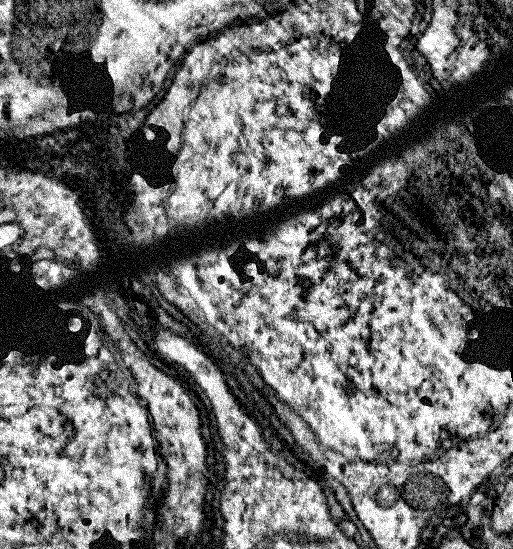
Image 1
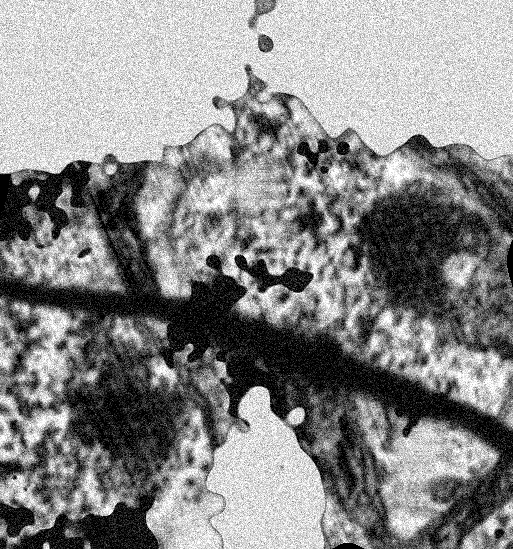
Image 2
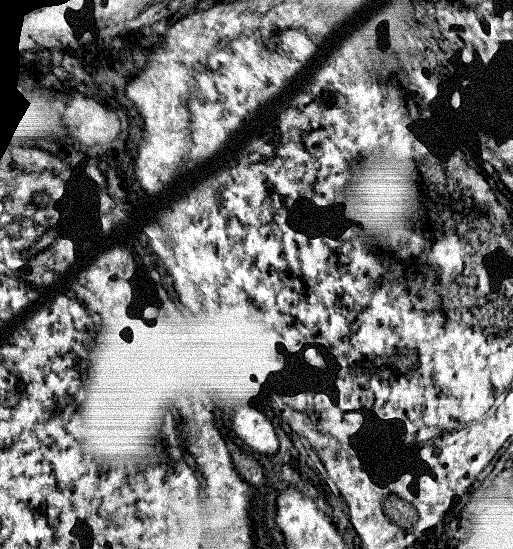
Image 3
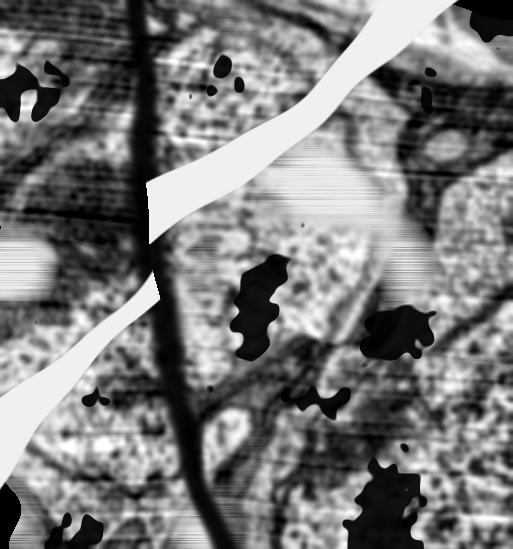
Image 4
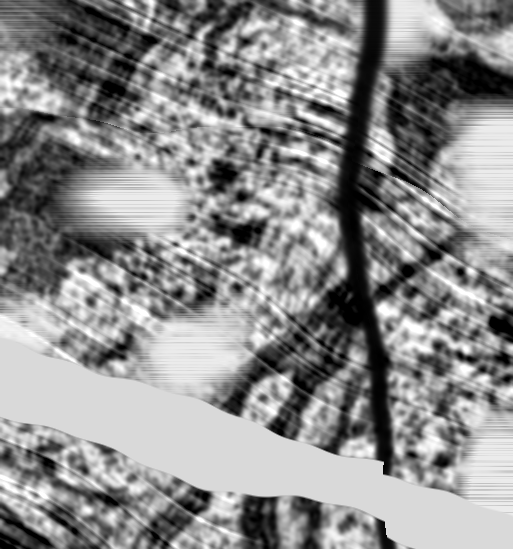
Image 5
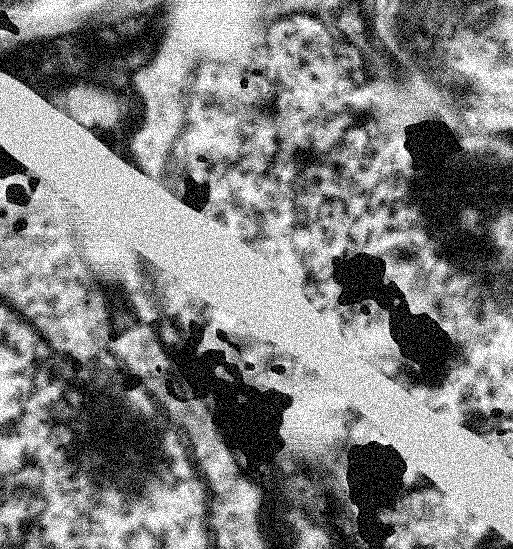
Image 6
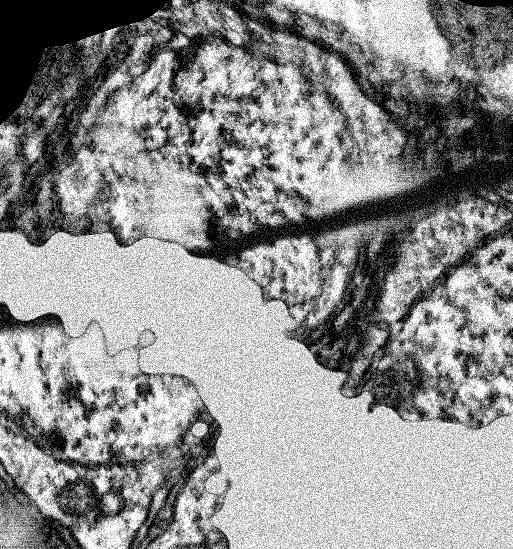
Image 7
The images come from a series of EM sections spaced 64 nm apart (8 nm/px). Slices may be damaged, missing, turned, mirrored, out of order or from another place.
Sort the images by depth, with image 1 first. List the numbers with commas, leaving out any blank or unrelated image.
1, 7, 5, 4, 3, 6, 2

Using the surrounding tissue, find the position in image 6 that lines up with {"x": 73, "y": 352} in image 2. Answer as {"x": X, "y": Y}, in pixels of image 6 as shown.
{"x": 24, "y": 393}

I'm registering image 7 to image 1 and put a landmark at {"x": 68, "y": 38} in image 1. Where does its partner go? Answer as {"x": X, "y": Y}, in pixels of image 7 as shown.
{"x": 461, "y": 28}

